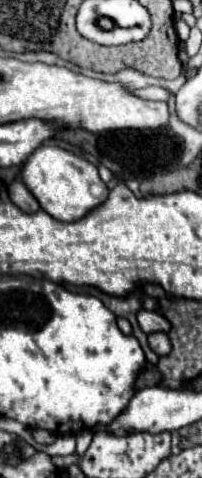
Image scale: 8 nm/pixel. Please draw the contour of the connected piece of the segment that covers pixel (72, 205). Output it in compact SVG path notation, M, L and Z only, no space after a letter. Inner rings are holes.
M40 145L30 153L20 169L20 177L40 207L58 221L76 221L108 197L108 185L100 179L96 165L74 151L56 145Z

